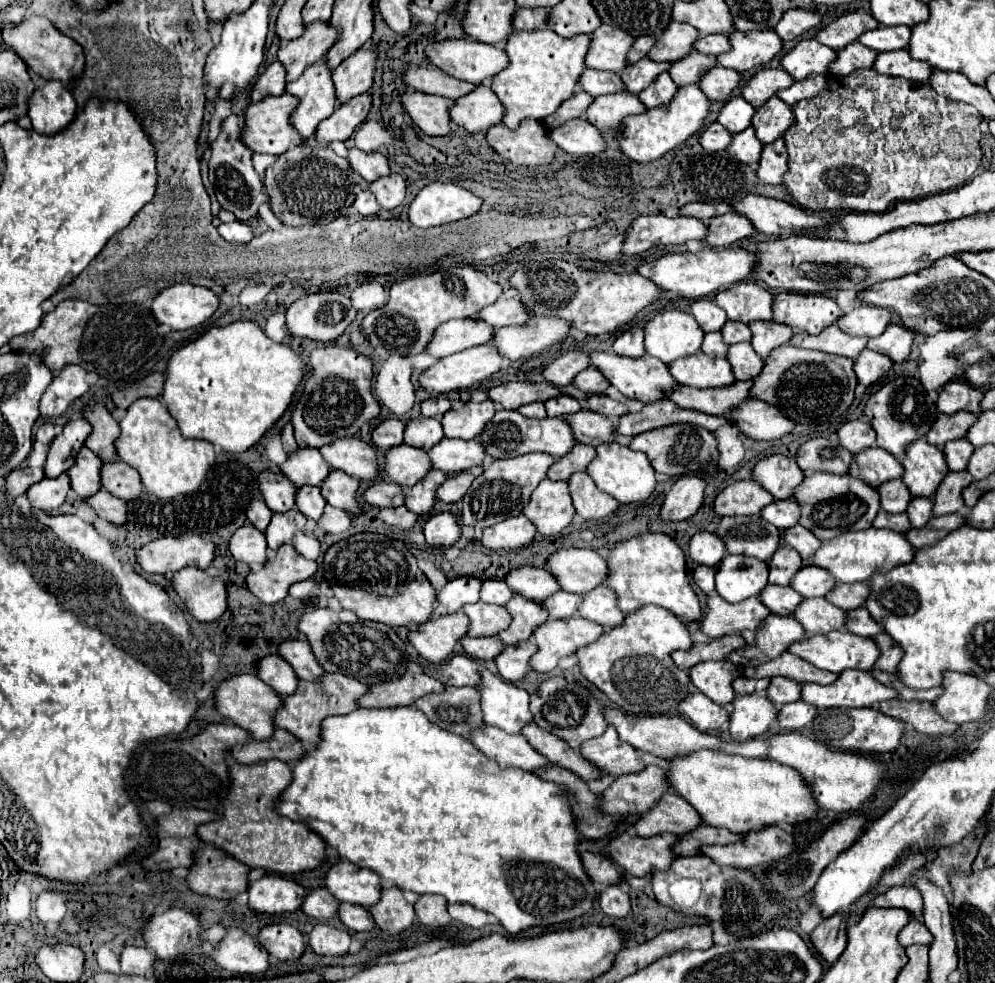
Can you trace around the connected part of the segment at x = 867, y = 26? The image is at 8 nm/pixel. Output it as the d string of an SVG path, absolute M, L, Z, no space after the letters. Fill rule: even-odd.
M855 10L855 12L847 12L843 16L839 16L837 20L829 22L827 26L823 26L815 40L819 40L821 44L833 48L833 50L841 50L847 44L855 42L863 32L877 28L879 22L863 10Z

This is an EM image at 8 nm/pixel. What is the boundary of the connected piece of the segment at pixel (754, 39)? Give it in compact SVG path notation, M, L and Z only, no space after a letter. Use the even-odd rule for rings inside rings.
M729 32L731 40L731 52L723 52L723 56L717 56L717 62L723 68L731 68L737 72L751 70L753 66L769 62L783 46L781 38L773 32Z

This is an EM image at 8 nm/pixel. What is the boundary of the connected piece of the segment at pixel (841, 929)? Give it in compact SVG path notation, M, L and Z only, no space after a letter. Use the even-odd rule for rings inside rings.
M835 914L825 918L813 932L811 942L827 962L835 962L847 946L847 916Z

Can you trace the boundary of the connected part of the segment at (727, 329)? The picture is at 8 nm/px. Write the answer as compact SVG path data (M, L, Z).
M727 320L727 324L721 328L725 344L737 344L737 342L749 342L751 330L747 324L735 324L733 320Z

